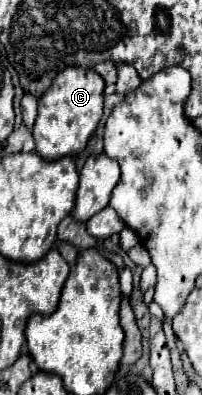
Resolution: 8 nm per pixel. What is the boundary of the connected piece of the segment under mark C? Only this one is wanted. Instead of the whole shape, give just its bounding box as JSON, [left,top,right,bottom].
[33,67,105,161]

